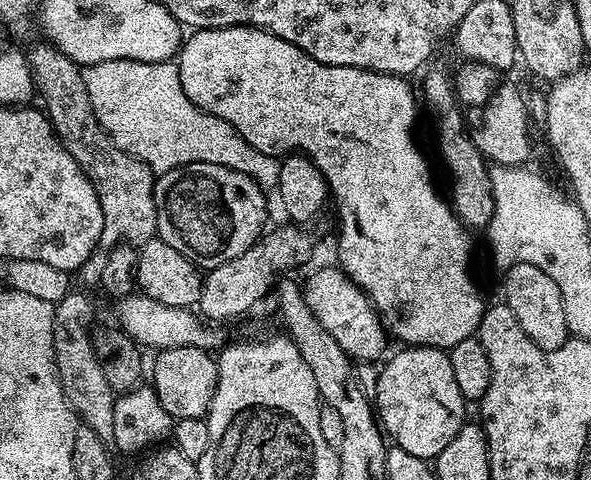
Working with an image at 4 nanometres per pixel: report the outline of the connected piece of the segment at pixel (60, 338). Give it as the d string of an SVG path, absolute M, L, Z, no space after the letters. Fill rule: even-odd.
M70 290L53 310L54 358L58 364L58 374L66 400L77 413L80 423L84 427L95 430L95 434L99 434L99 438L103 438L105 444L112 445L115 434L115 406L113 405L115 393L111 390L111 386L107 386L107 377L103 375L103 366L99 366L99 358L95 354L91 331L94 324L92 298L85 292Z

